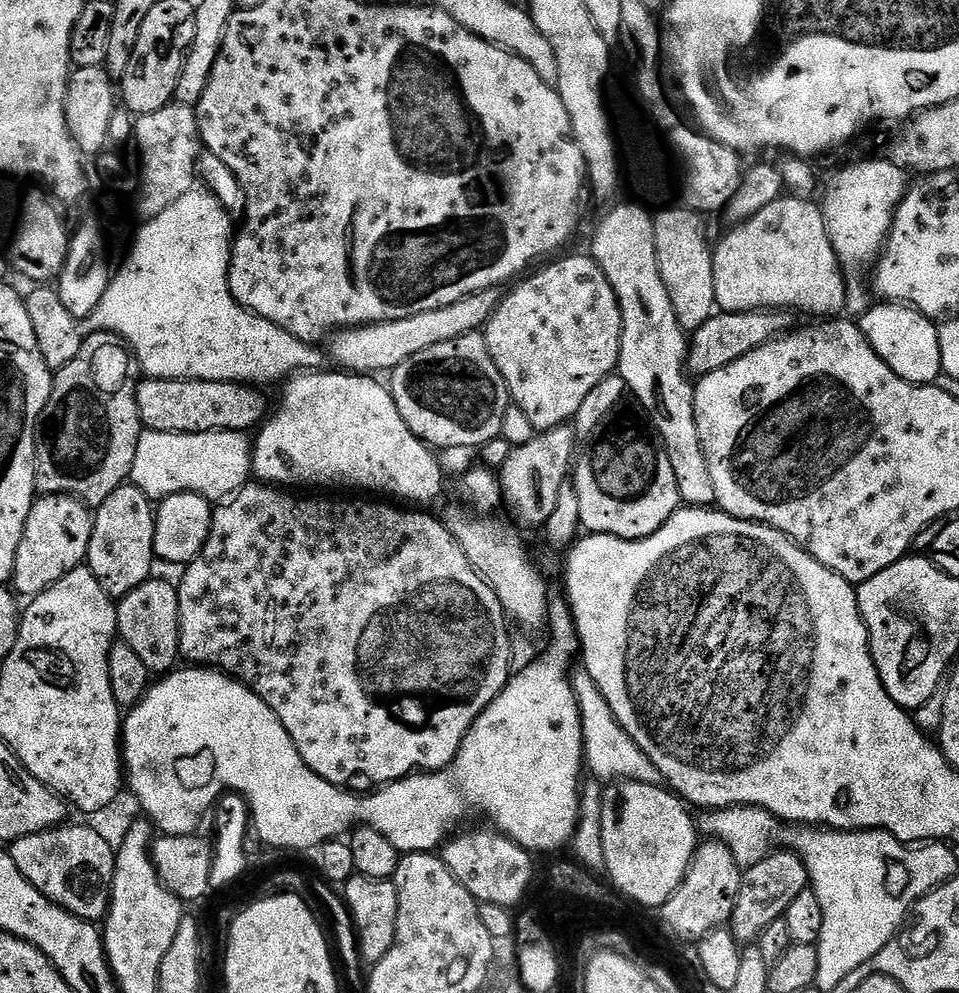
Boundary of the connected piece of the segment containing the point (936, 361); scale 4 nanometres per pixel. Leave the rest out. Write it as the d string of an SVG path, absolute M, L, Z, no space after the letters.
M878 302L858 318L858 323L871 348L904 381L930 384L940 378L943 368L939 327L929 317L899 302Z

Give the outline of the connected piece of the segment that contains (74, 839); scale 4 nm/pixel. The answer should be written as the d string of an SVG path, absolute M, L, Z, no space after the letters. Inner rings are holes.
M72 823L11 841L14 866L18 866L20 873L58 907L83 920L100 922L108 915L110 906L116 865L114 844L102 833L84 824Z

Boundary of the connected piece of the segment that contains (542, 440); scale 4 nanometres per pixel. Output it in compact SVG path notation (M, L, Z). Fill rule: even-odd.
M571 423L560 424L557 428L539 433L533 440L526 442L526 446L513 448L512 453L506 458L505 464L498 469L503 503L512 507L513 514L522 523L546 525L550 514L554 514L554 506L558 506L558 490L562 490L562 482L570 479L570 473L573 471L577 455L578 437L576 429Z

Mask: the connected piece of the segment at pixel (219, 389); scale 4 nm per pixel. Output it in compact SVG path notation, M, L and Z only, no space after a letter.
M141 379L136 387L141 425L159 432L243 432L259 429L269 411L261 389L244 382Z

